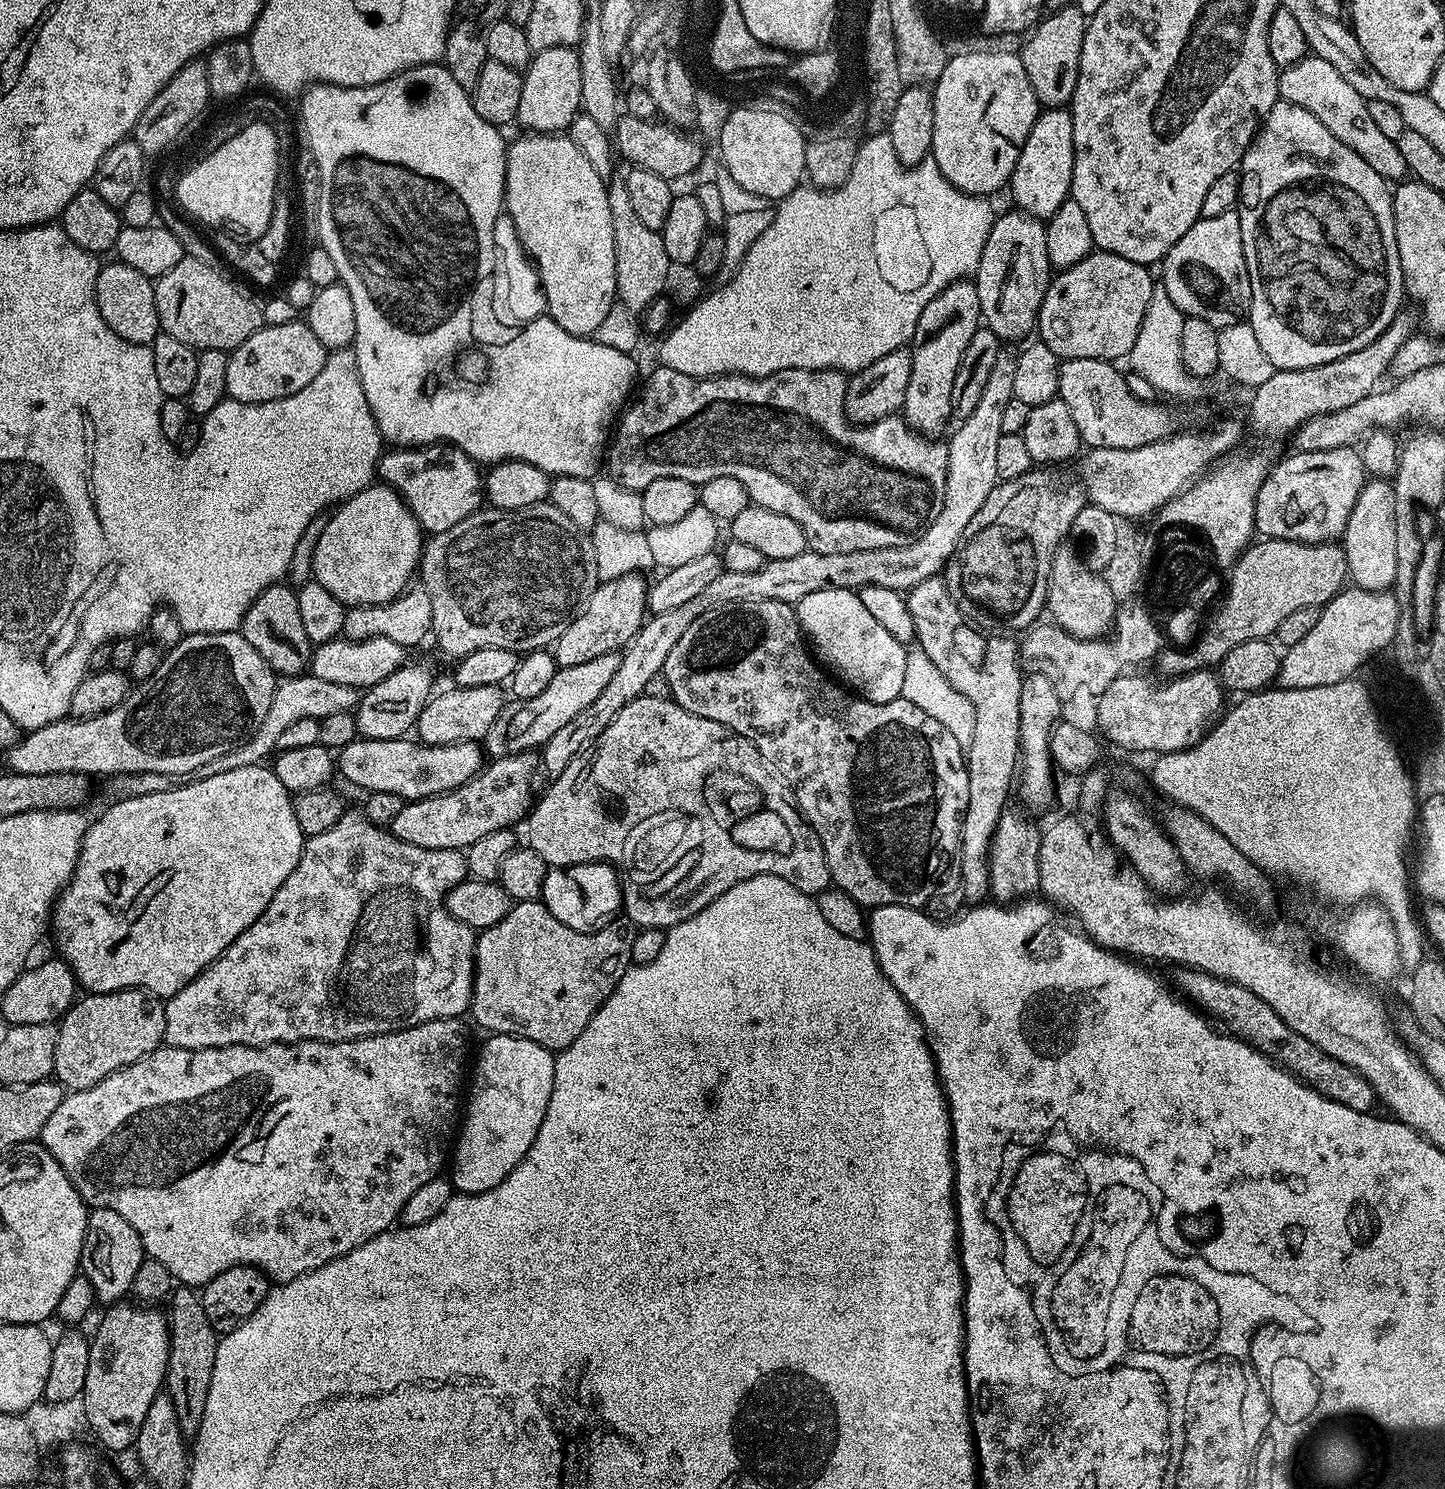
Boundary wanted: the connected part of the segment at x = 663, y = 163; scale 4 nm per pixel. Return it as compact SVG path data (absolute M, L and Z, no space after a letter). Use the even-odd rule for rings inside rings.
M621 115L614 125L614 148L617 153L620 152L629 161L629 165L654 170L660 176L675 178L675 176L688 176L704 160L704 148L692 136L687 136L687 131L673 126L660 118L651 118L643 120L638 116Z

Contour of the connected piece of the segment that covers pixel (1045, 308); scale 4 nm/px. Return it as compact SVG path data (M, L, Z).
M1093 250L1084 256L1078 262L1074 262L1068 268L1061 268L1048 281L1048 289L1042 298L1042 306L1040 307L1040 319L1038 321L1038 336L1043 340L1046 346L1050 346L1050 350L1058 358L1069 360L1070 358L1098 358L1099 360L1107 360L1109 362L1116 362L1127 357L1128 351L1134 346L1134 338L1136 331L1140 325L1140 320L1144 317L1144 308L1148 305L1148 299L1152 296L1152 289L1154 281L1147 267L1138 262L1130 262L1130 258L1122 258L1113 252L1102 252Z

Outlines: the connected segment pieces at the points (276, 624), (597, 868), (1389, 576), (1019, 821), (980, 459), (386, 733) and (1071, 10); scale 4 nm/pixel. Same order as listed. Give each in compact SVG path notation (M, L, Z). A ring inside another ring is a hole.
M277 582L269 588L263 588L246 610L242 635L246 642L250 642L250 646L254 646L254 650L258 650L258 654L262 654L272 671L281 677L299 676L309 667L314 645L306 638L302 618L298 615L295 587L287 588L284 582Z
M607 861L551 867L544 876L541 903L547 906L554 918L579 932L591 931L606 916L619 911L624 892L618 872Z
M1365 479L1344 527L1342 547L1346 554L1348 580L1355 587L1380 592L1392 588L1395 569L1394 498L1396 489L1387 479Z
M1011 810L1001 813L988 850L988 886L993 901L1016 902L1037 891L1040 867L1036 858L1040 833L1041 829L1036 828L1035 822L1027 820L1022 813Z
M1004 346L999 349L978 404L961 419L960 429L952 437L947 437L948 469L944 475L942 495L930 523L919 535L909 539L907 544L878 550L854 550L842 554L822 554L809 550L794 554L794 558L769 560L748 574L721 571L720 576L714 578L714 582L710 582L696 598L690 598L690 602L682 602L682 606L674 606L674 610L649 615L623 649L624 657L619 657L614 678L606 682L602 694L598 694L598 698L594 698L594 702L590 702L582 714L574 714L566 726L550 734L550 738L542 745L542 772L548 778L562 774L562 770L566 770L566 766L570 766L576 756L595 744L602 730L606 730L622 706L645 695L652 678L663 673L666 658L682 630L686 630L686 626L690 626L690 622L708 608L731 600L781 600L792 604L806 594L812 594L814 590L826 587L858 590L866 584L886 586L904 594L918 582L935 577L969 531L968 523L979 517L980 507L998 486L996 448L1002 432L1002 413L1006 411L1006 402L1014 399L1014 374L1018 370L1018 352L1012 348L1015 347Z
M405 662L361 695L354 709L357 733L365 740L398 740L407 737L415 729L416 719L422 714L433 692L431 670L424 664Z
M1065 6L1047 14L1049 16L1045 20L1037 19L1031 31L1023 37L1024 45L1018 48L1018 55L1037 100L1041 105L1058 108L1071 101L1074 86L1078 86L1078 66L1086 17L1084 11L1075 6Z

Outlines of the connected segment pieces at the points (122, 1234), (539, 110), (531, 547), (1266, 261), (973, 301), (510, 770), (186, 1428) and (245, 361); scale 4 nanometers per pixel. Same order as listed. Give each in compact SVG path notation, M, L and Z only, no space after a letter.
M92 1208L89 1211L79 1271L96 1291L97 1301L123 1301L131 1293L134 1274L138 1274L138 1266L145 1258L138 1230L134 1230L134 1226L130 1226L130 1222L122 1218L122 1214L114 1214L114 1210L109 1208Z
M572 46L539 49L529 60L528 67L523 69L521 84L515 123L520 123L524 130L533 130L538 134L556 134L567 129L582 108L580 103L582 70L579 51Z
M550 502L522 506L518 510L481 506L466 518L462 518L462 522L454 522L454 526L450 526L446 530L433 532L423 541L418 565L418 580L420 576L419 583L426 590L426 594L430 594L431 635L433 637L436 635L437 646L446 655L453 656L453 658L465 656L479 648L519 649L518 646L523 642L527 632L548 632L552 627L555 629L565 623L566 617L577 607L578 601L585 595L586 589L589 587L588 571L592 572L594 565L595 554L592 549L591 535L585 529L574 526L574 522L570 522L570 518L566 518L566 514L562 514L562 510L558 510L558 506L554 506Z
M1277 102L1270 110L1260 126L1252 144L1244 152L1238 165L1240 178L1240 199L1238 211L1242 226L1242 250L1246 254L1246 270L1250 278L1252 302L1246 313L1247 323L1252 325L1254 335L1266 353L1266 358L1277 370L1302 370L1310 366L1318 366L1330 362L1334 358L1342 358L1354 350L1362 350L1370 342L1374 342L1390 326L1396 313L1401 311L1405 303L1406 293L1402 266L1398 258L1398 238L1394 230L1394 214L1392 213L1392 192L1389 181L1374 170L1374 166L1365 160L1350 146L1343 144L1310 110L1297 104Z
M957 278L945 286L937 296L931 296L920 311L916 322L914 343L911 345L910 380L902 407L903 419L921 434L940 434L948 415L953 415L951 390L958 372L962 354L970 343L971 335L981 327L978 290L971 279Z
M531 751L495 757L491 762L462 786L437 796L410 800L392 819L390 831L402 842L427 848L458 848L466 850L482 834L490 834L499 828L512 828L523 821L533 803L532 775L538 772L538 760Z
M180 1286L171 1293L172 1305L166 1308L168 1317L168 1373L164 1375L166 1394L174 1402L178 1426L186 1434L200 1429L214 1366L218 1333L210 1326L206 1310L202 1310L199 1295L191 1287Z
M299 319L285 324L264 324L237 348L228 352L226 393L238 402L266 402L297 392L324 364L329 349L318 342L314 330Z

